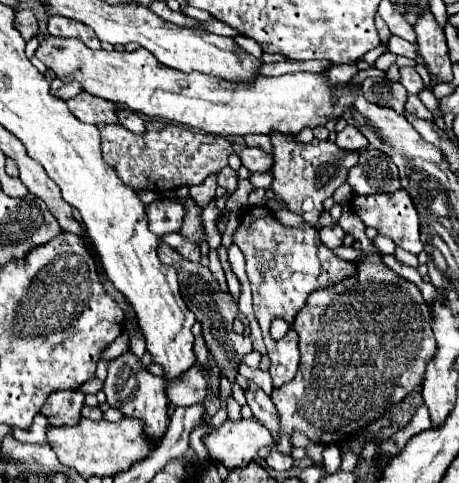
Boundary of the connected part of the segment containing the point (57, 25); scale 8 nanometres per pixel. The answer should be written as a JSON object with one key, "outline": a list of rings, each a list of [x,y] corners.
{"outline":[[[54,16],[48,20],[48,32],[52,36],[68,36],[68,38],[80,38],[88,48],[96,50],[100,48],[100,40],[96,38],[96,34],[92,34],[90,26],[84,26],[82,22],[76,22],[72,18],[64,18],[64,16]]]}

